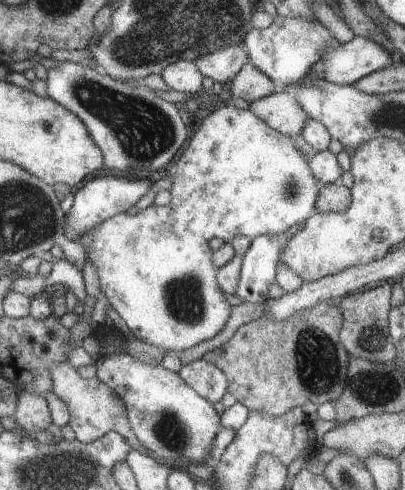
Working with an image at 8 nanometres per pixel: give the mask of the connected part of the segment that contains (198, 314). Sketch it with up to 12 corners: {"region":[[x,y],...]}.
{"region":[[221,104],[170,204],[75,240],[139,340],[225,328],[215,237],[280,235],[324,185],[291,136]]}

